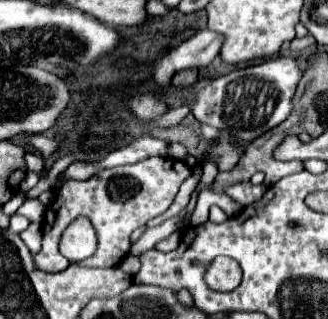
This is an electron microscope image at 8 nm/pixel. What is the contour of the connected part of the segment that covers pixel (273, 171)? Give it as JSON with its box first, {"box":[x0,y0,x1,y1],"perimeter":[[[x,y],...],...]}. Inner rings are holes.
{"box":[209,129,303,193],"perimeter":[[[273,129],[261,135],[259,139],[251,141],[251,147],[247,147],[245,155],[242,156],[238,164],[228,171],[219,172],[215,181],[209,186],[210,190],[223,193],[227,185],[233,183],[249,181],[255,171],[263,171],[267,175],[267,185],[277,183],[279,179],[303,171],[303,161],[275,161],[271,157],[271,151],[275,149],[275,143],[279,139],[273,137]]]}

